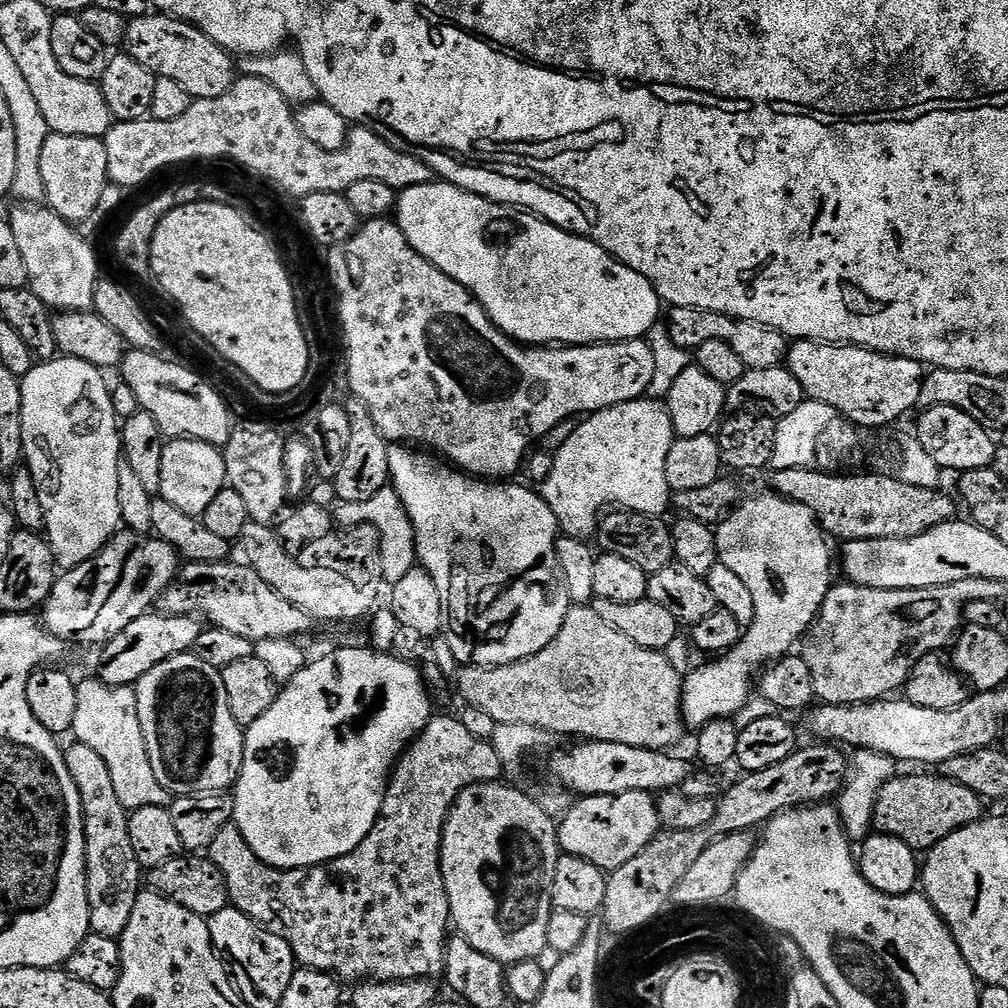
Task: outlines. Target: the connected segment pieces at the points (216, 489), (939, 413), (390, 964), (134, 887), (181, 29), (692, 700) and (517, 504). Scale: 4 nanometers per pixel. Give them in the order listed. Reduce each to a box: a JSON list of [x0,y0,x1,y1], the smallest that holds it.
[[159,440,228,517],[915,406,996,474],[206,714,506,982],[63,742,142,940],[123,14,238,100],[680,494,832,730],[388,446,570,668]]

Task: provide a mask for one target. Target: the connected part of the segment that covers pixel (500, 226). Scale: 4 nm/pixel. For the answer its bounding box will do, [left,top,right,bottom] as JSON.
[394,182,662,346]

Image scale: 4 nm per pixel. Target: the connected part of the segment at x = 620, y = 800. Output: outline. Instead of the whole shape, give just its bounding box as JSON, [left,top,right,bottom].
[558,792,662,870]

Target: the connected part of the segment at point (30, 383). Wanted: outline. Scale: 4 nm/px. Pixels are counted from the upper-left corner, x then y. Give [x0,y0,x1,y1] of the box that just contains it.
[21,355,122,569]

